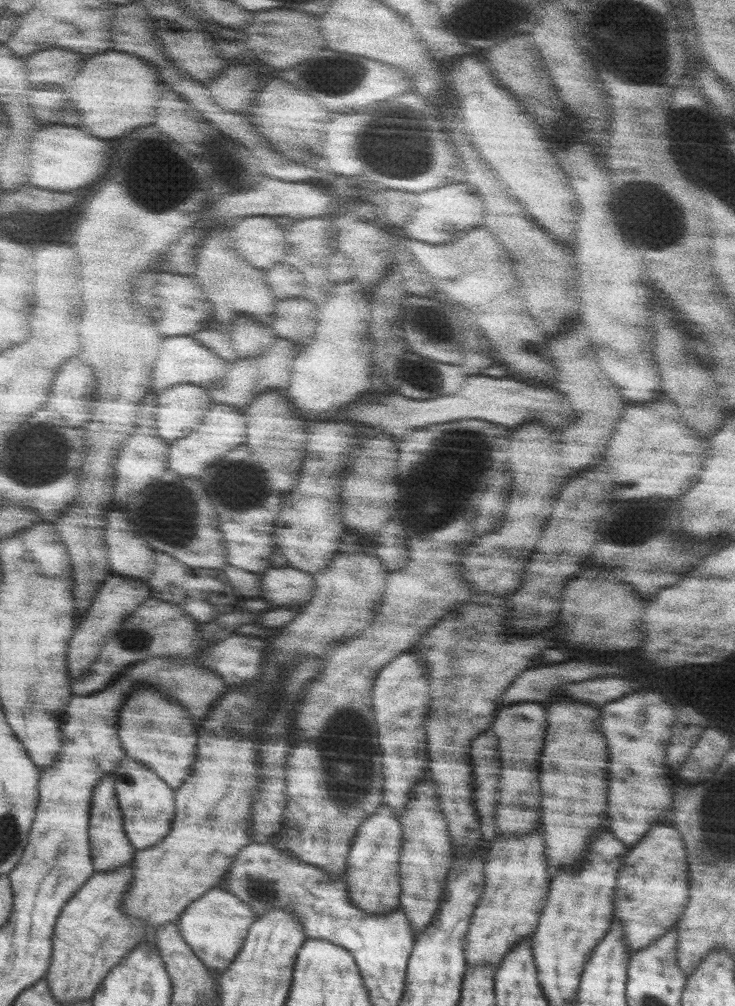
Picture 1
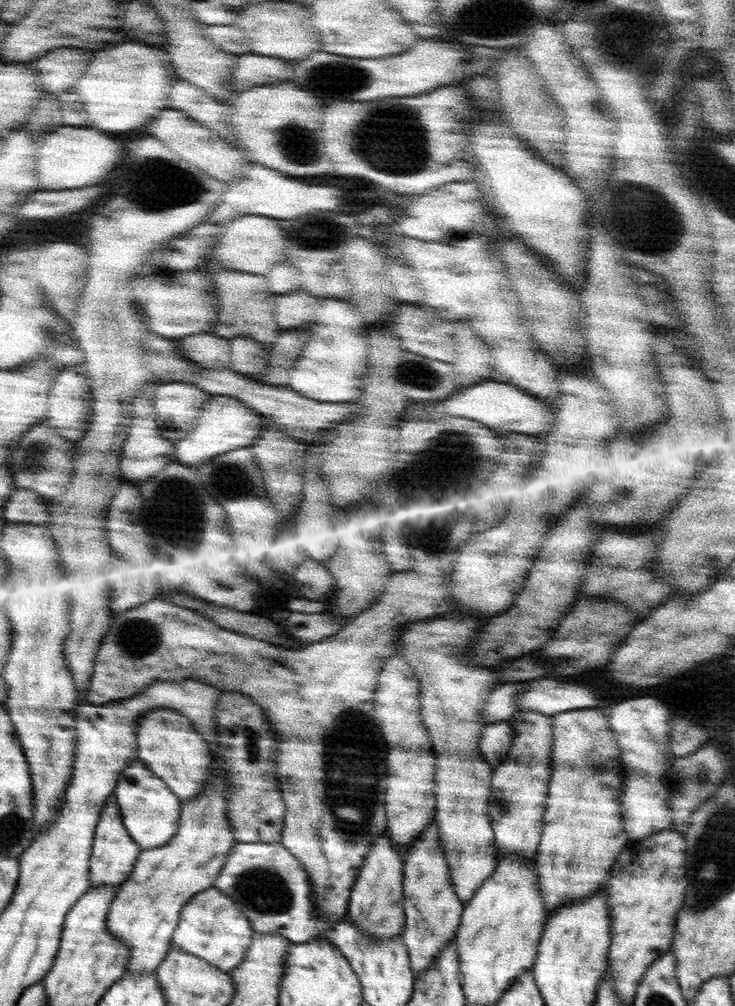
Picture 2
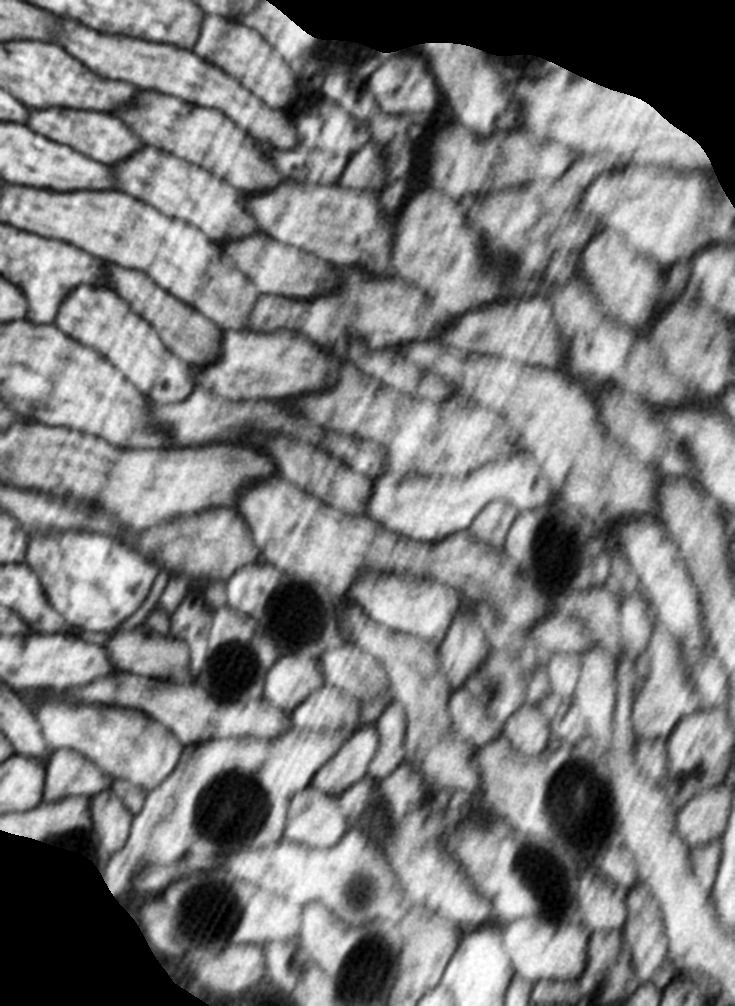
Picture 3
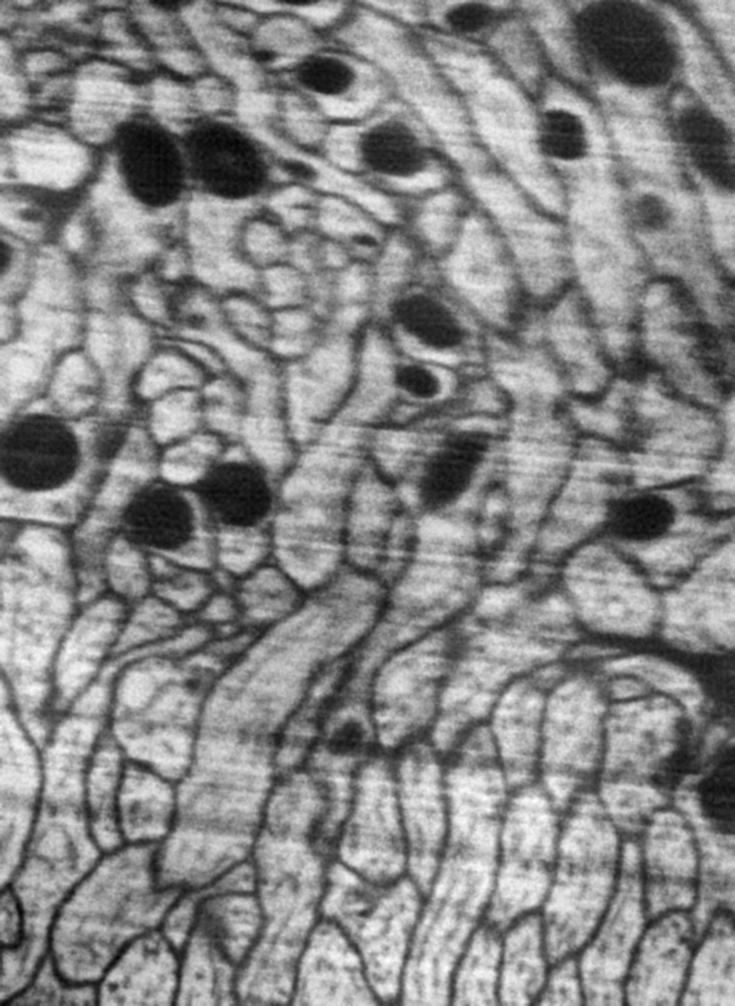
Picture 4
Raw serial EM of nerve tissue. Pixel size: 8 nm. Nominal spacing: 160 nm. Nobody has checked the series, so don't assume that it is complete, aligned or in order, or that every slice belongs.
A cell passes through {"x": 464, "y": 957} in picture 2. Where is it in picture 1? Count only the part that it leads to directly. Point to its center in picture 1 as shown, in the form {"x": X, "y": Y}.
{"x": 518, "y": 883}

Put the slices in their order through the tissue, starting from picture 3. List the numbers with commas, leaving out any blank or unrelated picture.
3, 4, 1, 2

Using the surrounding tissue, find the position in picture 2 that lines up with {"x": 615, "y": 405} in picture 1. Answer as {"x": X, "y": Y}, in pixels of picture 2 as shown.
{"x": 610, "y": 406}

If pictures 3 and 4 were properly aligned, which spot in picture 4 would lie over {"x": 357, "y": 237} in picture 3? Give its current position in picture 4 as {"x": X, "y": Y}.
{"x": 586, "y": 655}

